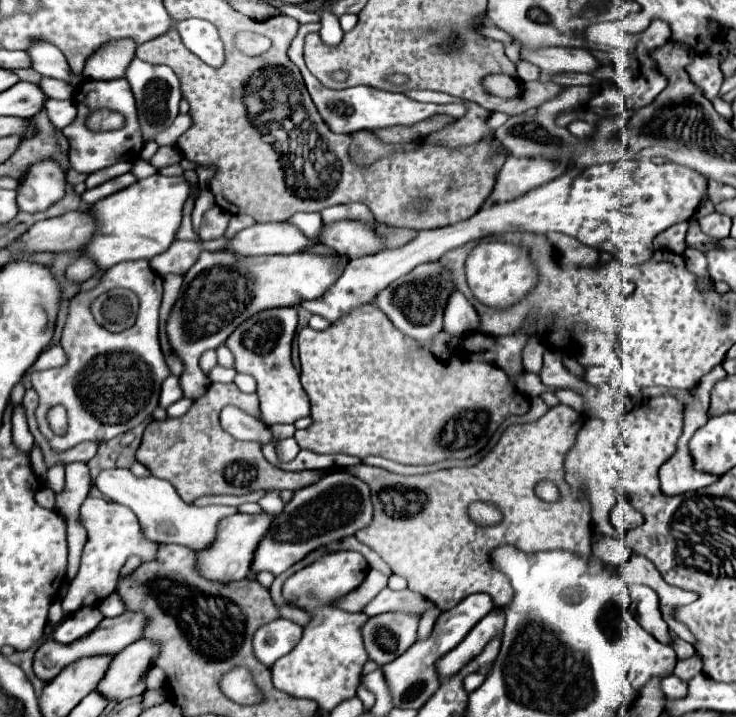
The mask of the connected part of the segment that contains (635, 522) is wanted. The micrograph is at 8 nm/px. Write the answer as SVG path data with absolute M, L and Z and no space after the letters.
M619 499L619 503L611 509L609 519L619 533L627 533L627 531L631 531L643 523L643 515L639 511L635 511L629 505L629 501L625 501L625 499Z

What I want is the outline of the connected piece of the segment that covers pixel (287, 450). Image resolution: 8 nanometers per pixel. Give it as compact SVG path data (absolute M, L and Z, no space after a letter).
M291 437L291 439L281 439L279 443L275 443L275 449L277 449L277 455L281 461L293 461L299 453L299 447L297 447L297 441Z

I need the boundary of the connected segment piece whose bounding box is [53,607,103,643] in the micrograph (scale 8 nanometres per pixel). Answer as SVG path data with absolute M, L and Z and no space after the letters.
M85 607L73 615L69 615L53 633L53 637L59 643L73 643L77 639L81 639L83 635L91 633L99 623L101 623L103 615L97 607Z

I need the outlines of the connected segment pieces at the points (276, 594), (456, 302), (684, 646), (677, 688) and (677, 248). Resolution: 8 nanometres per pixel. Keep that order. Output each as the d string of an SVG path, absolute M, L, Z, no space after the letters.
M287 569L285 573L281 573L281 575L277 575L270 586L269 591L271 591L271 599L273 599L277 605L289 605L290 607L295 607L287 603L287 601L281 597L281 585L283 585L283 581L285 581L289 575L291 575L291 571L289 571L289 569Z
M457 289L447 299L443 313L443 331L449 331L449 335L457 337L479 331L479 317L473 305Z
M671 637L671 647L679 659L689 659L689 655L693 655L693 647L679 637Z
M669 675L661 679L661 691L665 693L667 699L681 699L687 695L687 683L677 679L675 675Z
M677 223L665 229L655 239L657 249L669 249L673 253L683 253L685 251L685 231L687 231L687 223Z

